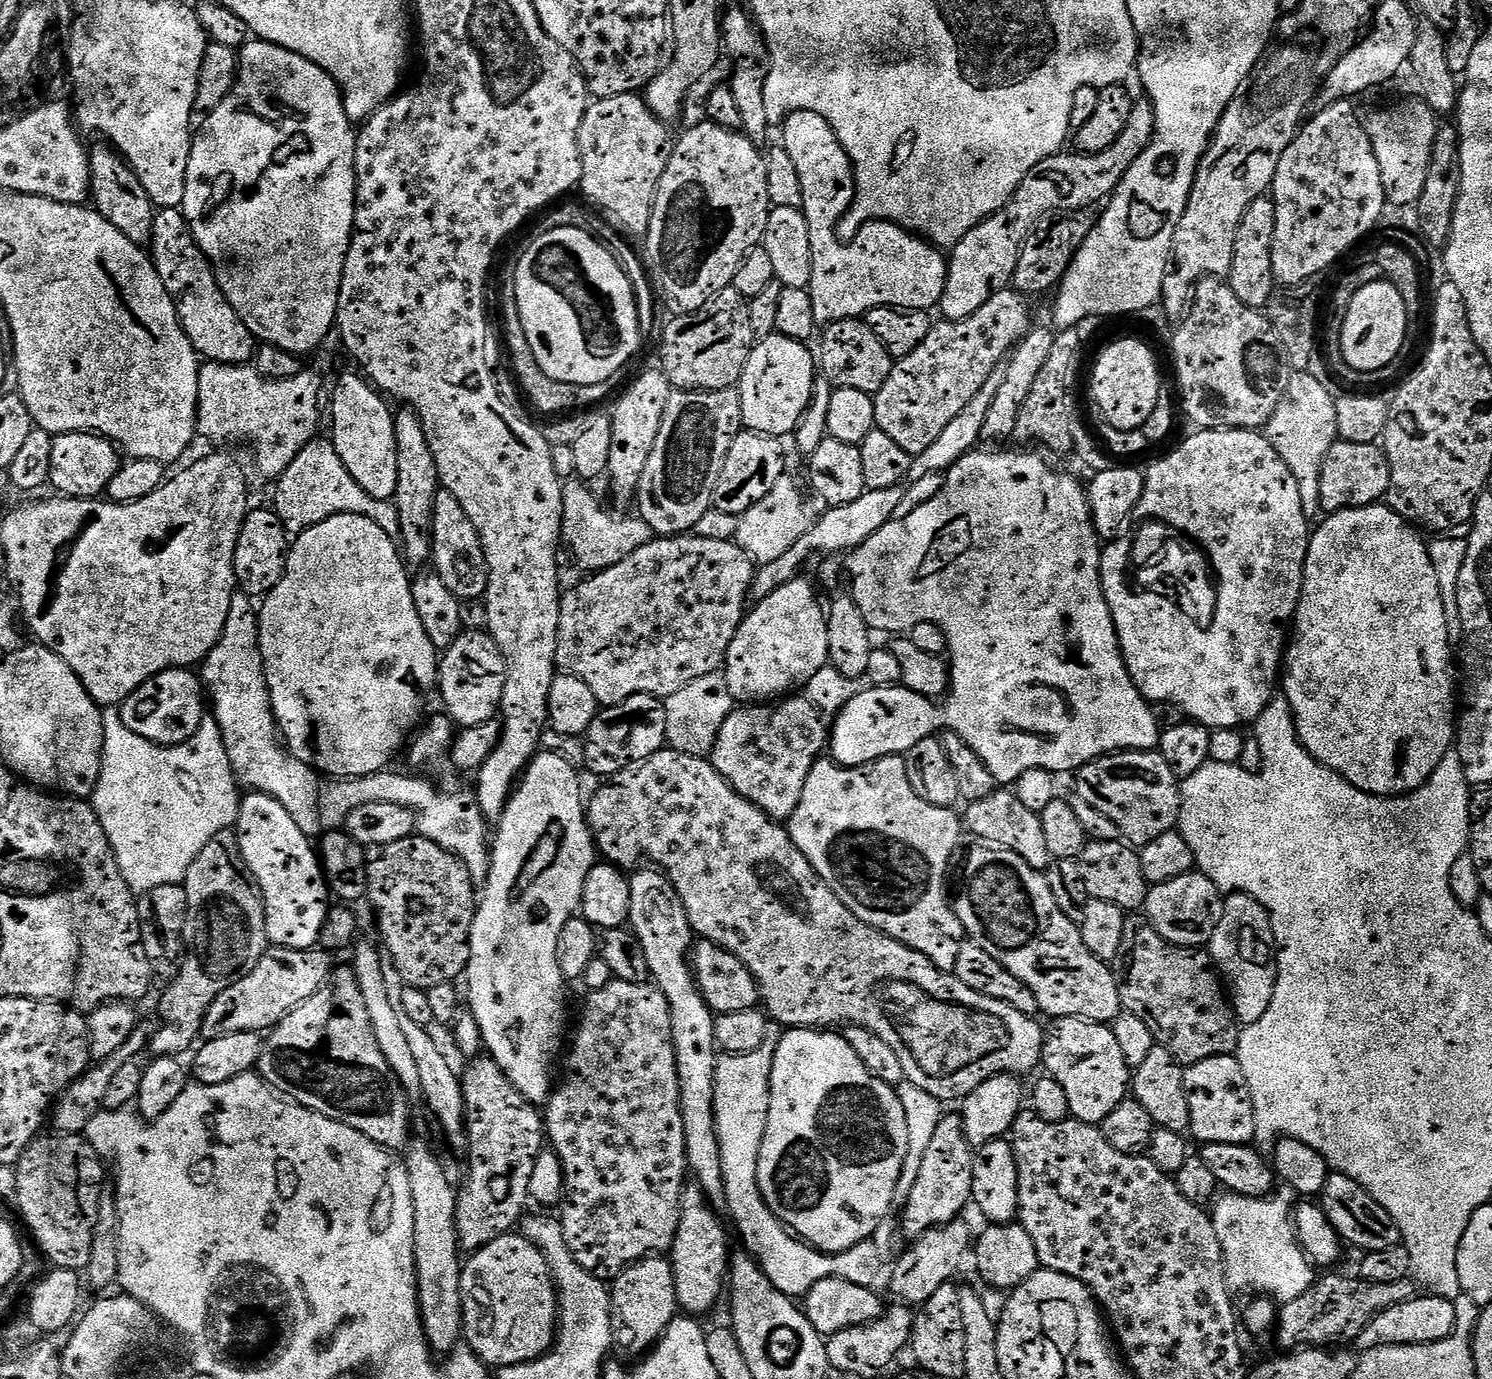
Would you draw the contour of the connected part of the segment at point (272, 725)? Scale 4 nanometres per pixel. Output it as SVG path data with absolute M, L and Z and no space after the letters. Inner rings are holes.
M237 594L230 602L230 614L226 614L226 626L222 630L222 638L210 650L210 654L199 669L198 675L206 689L210 701L211 715L218 722L218 730L222 730L222 742L226 742L226 754L230 757L230 766L236 775L237 785L248 792L261 792L286 806L286 814L298 822L298 830L310 838L320 838L325 834L343 829L350 810L358 810L366 802L382 801L391 805L406 806L413 809L416 815L417 833L424 836L463 861L470 872L472 883L482 886L488 881L491 864L490 824L482 814L475 791L458 790L448 792L436 790L435 786L414 776L396 774L393 770L376 772L373 775L355 778L322 778L310 764L304 764L296 756L282 746L281 737L276 727L276 716L272 713L272 699L268 693L268 683L264 673L264 663L260 653L260 617L253 597Z

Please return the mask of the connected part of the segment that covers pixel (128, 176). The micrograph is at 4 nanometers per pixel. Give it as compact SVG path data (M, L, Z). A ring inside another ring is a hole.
M96 142L92 144L88 157L90 158L90 180L92 191L90 193L91 203L97 212L110 222L110 226L118 226L130 242L141 246L151 245L152 226L156 218L157 209L152 203L150 194L146 194L146 186L138 178L138 174L128 161L107 142Z

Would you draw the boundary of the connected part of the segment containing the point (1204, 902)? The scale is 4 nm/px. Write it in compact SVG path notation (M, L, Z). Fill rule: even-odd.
M1193 870L1172 881L1151 885L1143 911L1148 923L1154 926L1154 930L1158 930L1158 934L1162 934L1162 938L1171 944L1180 944L1183 948L1198 948L1207 946L1214 938L1218 922L1222 922L1224 901L1220 888L1214 886L1214 882L1200 871Z

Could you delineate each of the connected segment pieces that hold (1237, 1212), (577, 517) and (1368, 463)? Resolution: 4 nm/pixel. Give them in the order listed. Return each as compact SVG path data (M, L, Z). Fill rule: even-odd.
M1280 1184L1267 1196L1224 1194L1211 1205L1214 1234L1218 1234L1222 1246L1224 1277L1233 1293L1256 1292L1252 1294L1276 1302L1306 1294L1314 1282L1314 1265L1296 1239L1294 1209L1297 1203L1295 1190Z
M573 478L564 484L562 494L562 544L584 574L618 566L622 558L630 558L634 550L646 546L654 538L651 526L642 519L615 520L588 488L591 487L585 481Z
M1337 439L1322 462L1322 478L1318 482L1320 511L1331 514L1347 508L1369 508L1387 497L1389 486L1390 462L1379 443L1363 444Z

